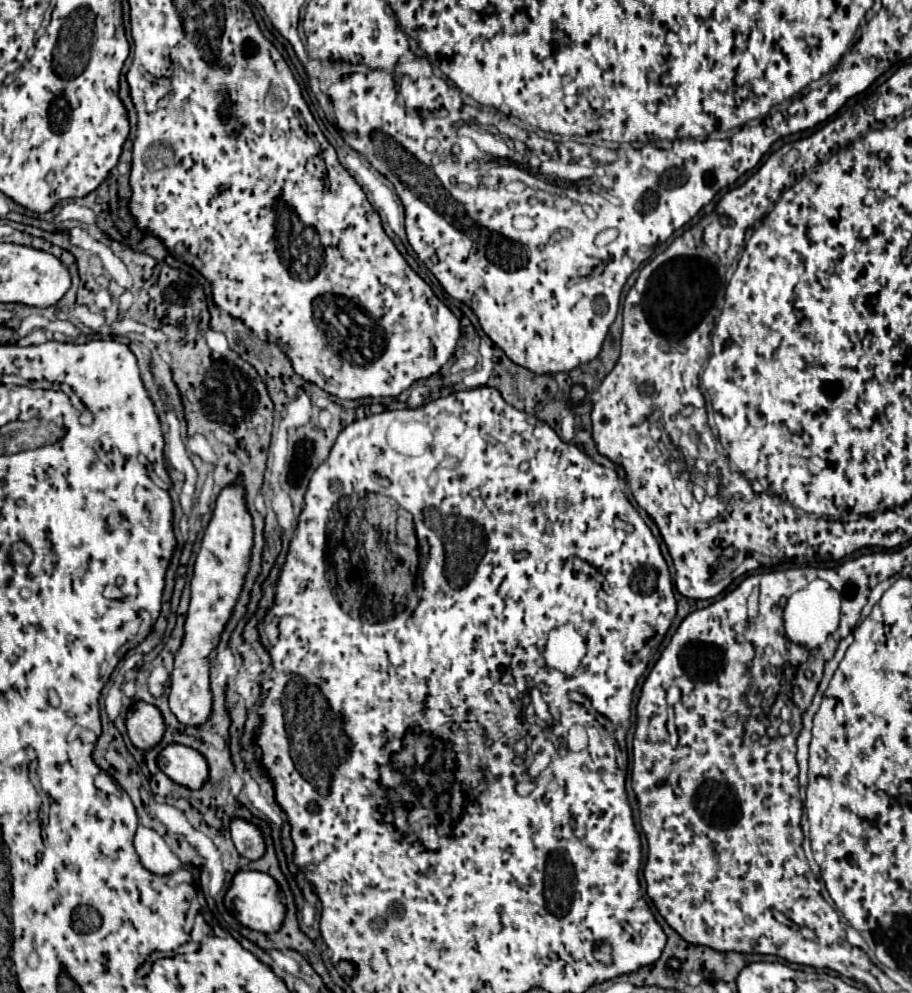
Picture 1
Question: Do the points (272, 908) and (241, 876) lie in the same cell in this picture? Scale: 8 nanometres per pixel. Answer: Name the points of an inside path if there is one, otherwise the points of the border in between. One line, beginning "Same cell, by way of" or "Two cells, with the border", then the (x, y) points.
Same cell, by way of (261, 901)

